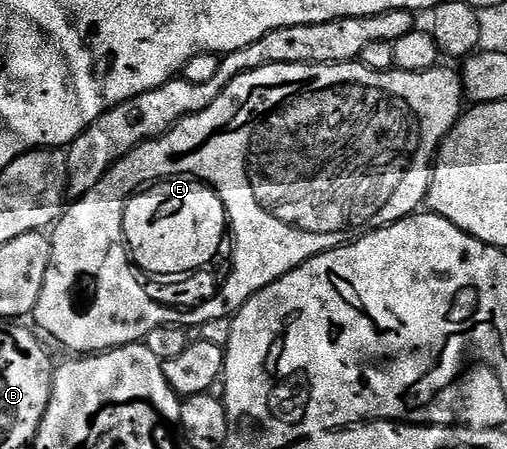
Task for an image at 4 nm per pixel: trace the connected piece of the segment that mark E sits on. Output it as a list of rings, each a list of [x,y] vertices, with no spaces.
[[[357,59],[355,61],[347,61],[346,63],[334,63],[333,65],[278,63],[277,65],[258,67],[254,71],[239,73],[239,75],[225,87],[222,91],[222,95],[218,95],[218,99],[214,99],[214,103],[210,103],[210,107],[206,107],[201,113],[189,113],[187,117],[183,117],[168,133],[162,134],[161,137],[154,138],[153,141],[144,141],[137,149],[130,150],[124,158],[117,161],[116,164],[109,169],[108,174],[106,174],[86,196],[73,200],[71,204],[65,208],[64,212],[60,215],[59,221],[56,222],[50,233],[52,243],[50,267],[46,267],[46,279],[42,283],[42,295],[38,295],[38,303],[34,310],[34,318],[36,317],[37,325],[35,325],[35,328],[39,330],[41,334],[49,333],[58,344],[65,345],[68,349],[73,349],[73,351],[76,352],[73,354],[95,355],[109,349],[116,349],[119,345],[134,345],[143,342],[145,340],[144,336],[146,336],[147,333],[152,333],[155,329],[162,328],[163,325],[193,325],[193,327],[199,327],[214,319],[232,317],[254,294],[265,289],[270,283],[277,281],[282,275],[286,275],[291,269],[297,269],[303,261],[309,261],[311,257],[317,257],[320,253],[337,249],[340,245],[347,245],[348,242],[364,236],[365,233],[371,233],[374,229],[385,229],[387,225],[392,225],[396,221],[402,221],[404,218],[412,216],[413,213],[417,212],[417,210],[425,204],[436,154],[444,138],[448,136],[450,130],[452,130],[454,126],[456,126],[456,122],[460,120],[462,116],[460,104],[465,104],[466,101],[464,96],[464,84],[460,82],[459,72],[457,72],[455,68],[453,70],[444,68],[445,67],[437,67],[430,71],[418,71],[417,73],[402,71],[395,67],[387,69],[386,71],[374,71],[370,67],[363,65],[363,63]]]

